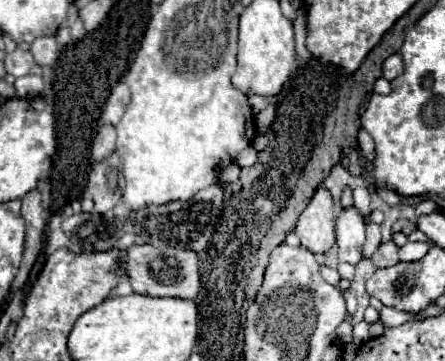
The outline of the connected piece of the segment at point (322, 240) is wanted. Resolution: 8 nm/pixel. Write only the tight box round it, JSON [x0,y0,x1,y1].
[295,185,335,253]

